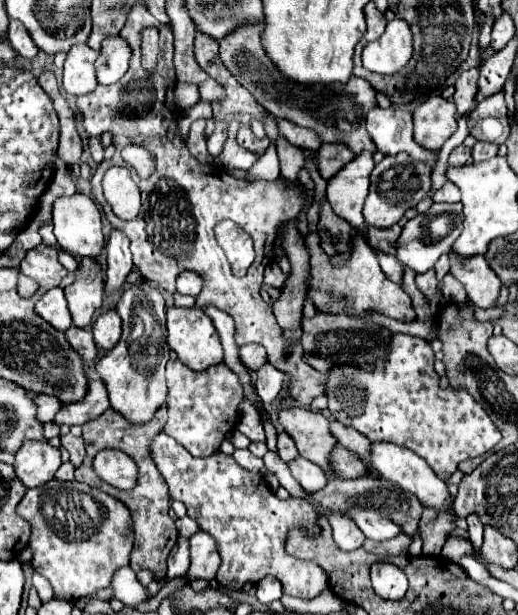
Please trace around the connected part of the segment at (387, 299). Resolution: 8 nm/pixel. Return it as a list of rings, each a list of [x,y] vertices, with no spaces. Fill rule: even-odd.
[[[308,235],[306,245],[310,249],[310,273],[312,273],[312,287],[308,289],[308,297],[314,301],[318,311],[332,315],[358,315],[362,311],[374,311],[406,323],[416,319],[410,297],[404,293],[404,289],[400,289],[384,275],[384,271],[378,265],[374,249],[364,241],[364,235],[358,235],[354,239],[352,257],[340,267],[332,265],[328,255],[320,249],[318,235]]]

